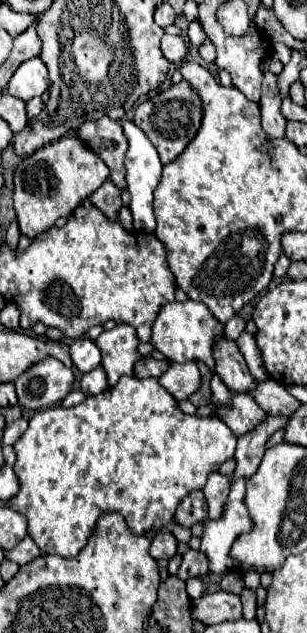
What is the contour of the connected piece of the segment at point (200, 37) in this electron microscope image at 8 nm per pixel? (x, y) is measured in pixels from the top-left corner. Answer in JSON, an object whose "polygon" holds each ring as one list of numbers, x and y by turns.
{"polygon":[[198,21,190,23,190,27,188,27,188,39,190,39,190,45,196,47,196,49,206,41,206,35,202,31,202,25,198,25]]}

